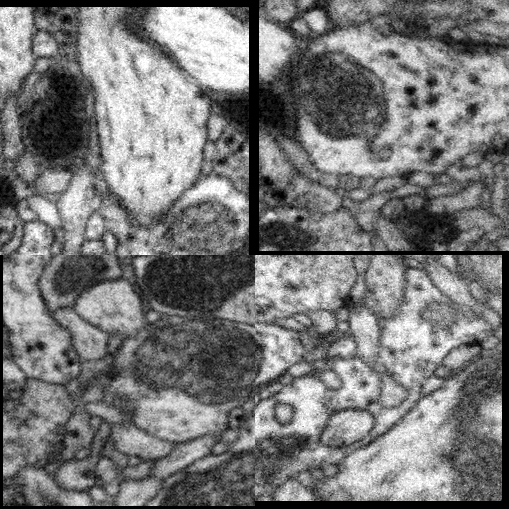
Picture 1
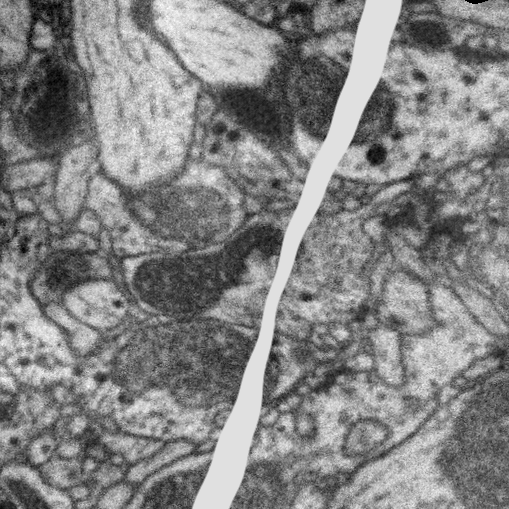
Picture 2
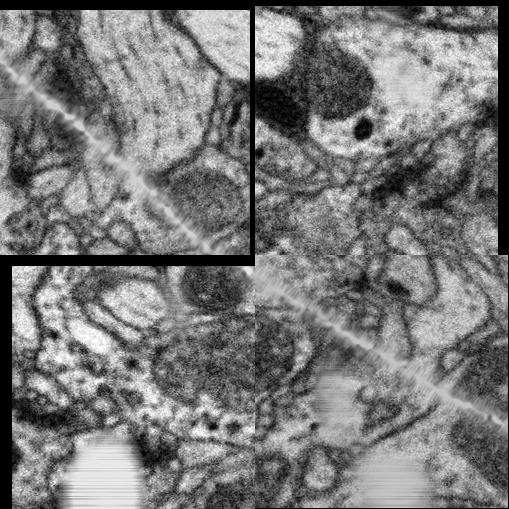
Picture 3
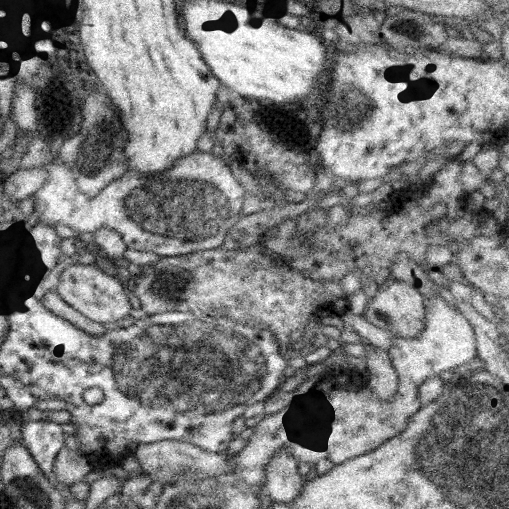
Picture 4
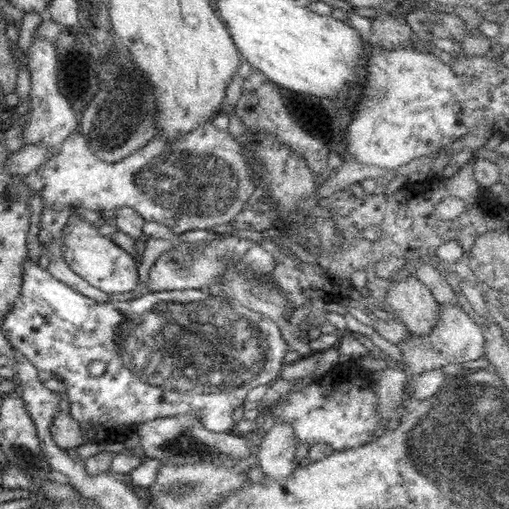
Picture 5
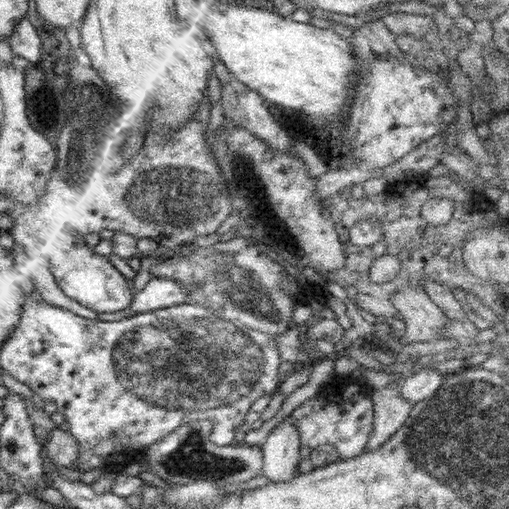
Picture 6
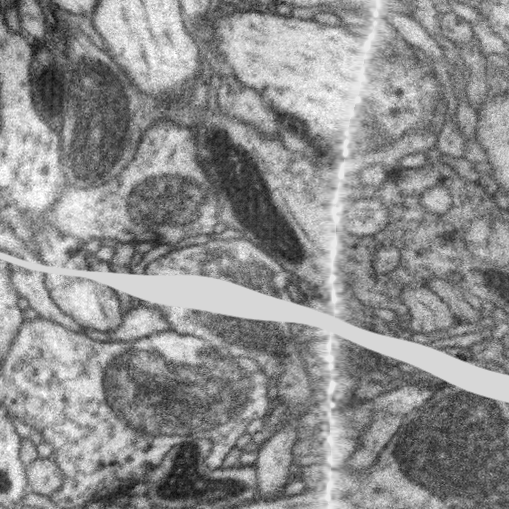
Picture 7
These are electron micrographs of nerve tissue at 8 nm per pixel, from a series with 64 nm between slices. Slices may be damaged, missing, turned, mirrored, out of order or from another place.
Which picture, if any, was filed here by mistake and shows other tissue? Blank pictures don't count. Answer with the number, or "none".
none

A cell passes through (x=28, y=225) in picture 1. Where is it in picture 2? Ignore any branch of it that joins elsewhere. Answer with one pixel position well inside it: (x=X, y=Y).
(x=169, y=379)

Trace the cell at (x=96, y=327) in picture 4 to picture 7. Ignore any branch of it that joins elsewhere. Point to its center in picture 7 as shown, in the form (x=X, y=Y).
(x=27, y=276)

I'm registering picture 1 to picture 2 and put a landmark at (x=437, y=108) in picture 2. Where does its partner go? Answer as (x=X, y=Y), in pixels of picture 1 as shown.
(x=426, y=100)

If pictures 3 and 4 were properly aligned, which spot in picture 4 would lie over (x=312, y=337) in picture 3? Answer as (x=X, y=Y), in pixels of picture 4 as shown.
(x=287, y=356)

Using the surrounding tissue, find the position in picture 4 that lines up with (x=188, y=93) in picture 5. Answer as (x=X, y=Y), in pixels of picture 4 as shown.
(x=166, y=115)

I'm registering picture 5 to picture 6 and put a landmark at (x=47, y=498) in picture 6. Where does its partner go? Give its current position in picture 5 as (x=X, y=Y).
(x=40, y=473)

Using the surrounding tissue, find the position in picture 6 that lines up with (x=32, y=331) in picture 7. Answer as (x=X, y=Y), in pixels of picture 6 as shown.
(x=37, y=315)

